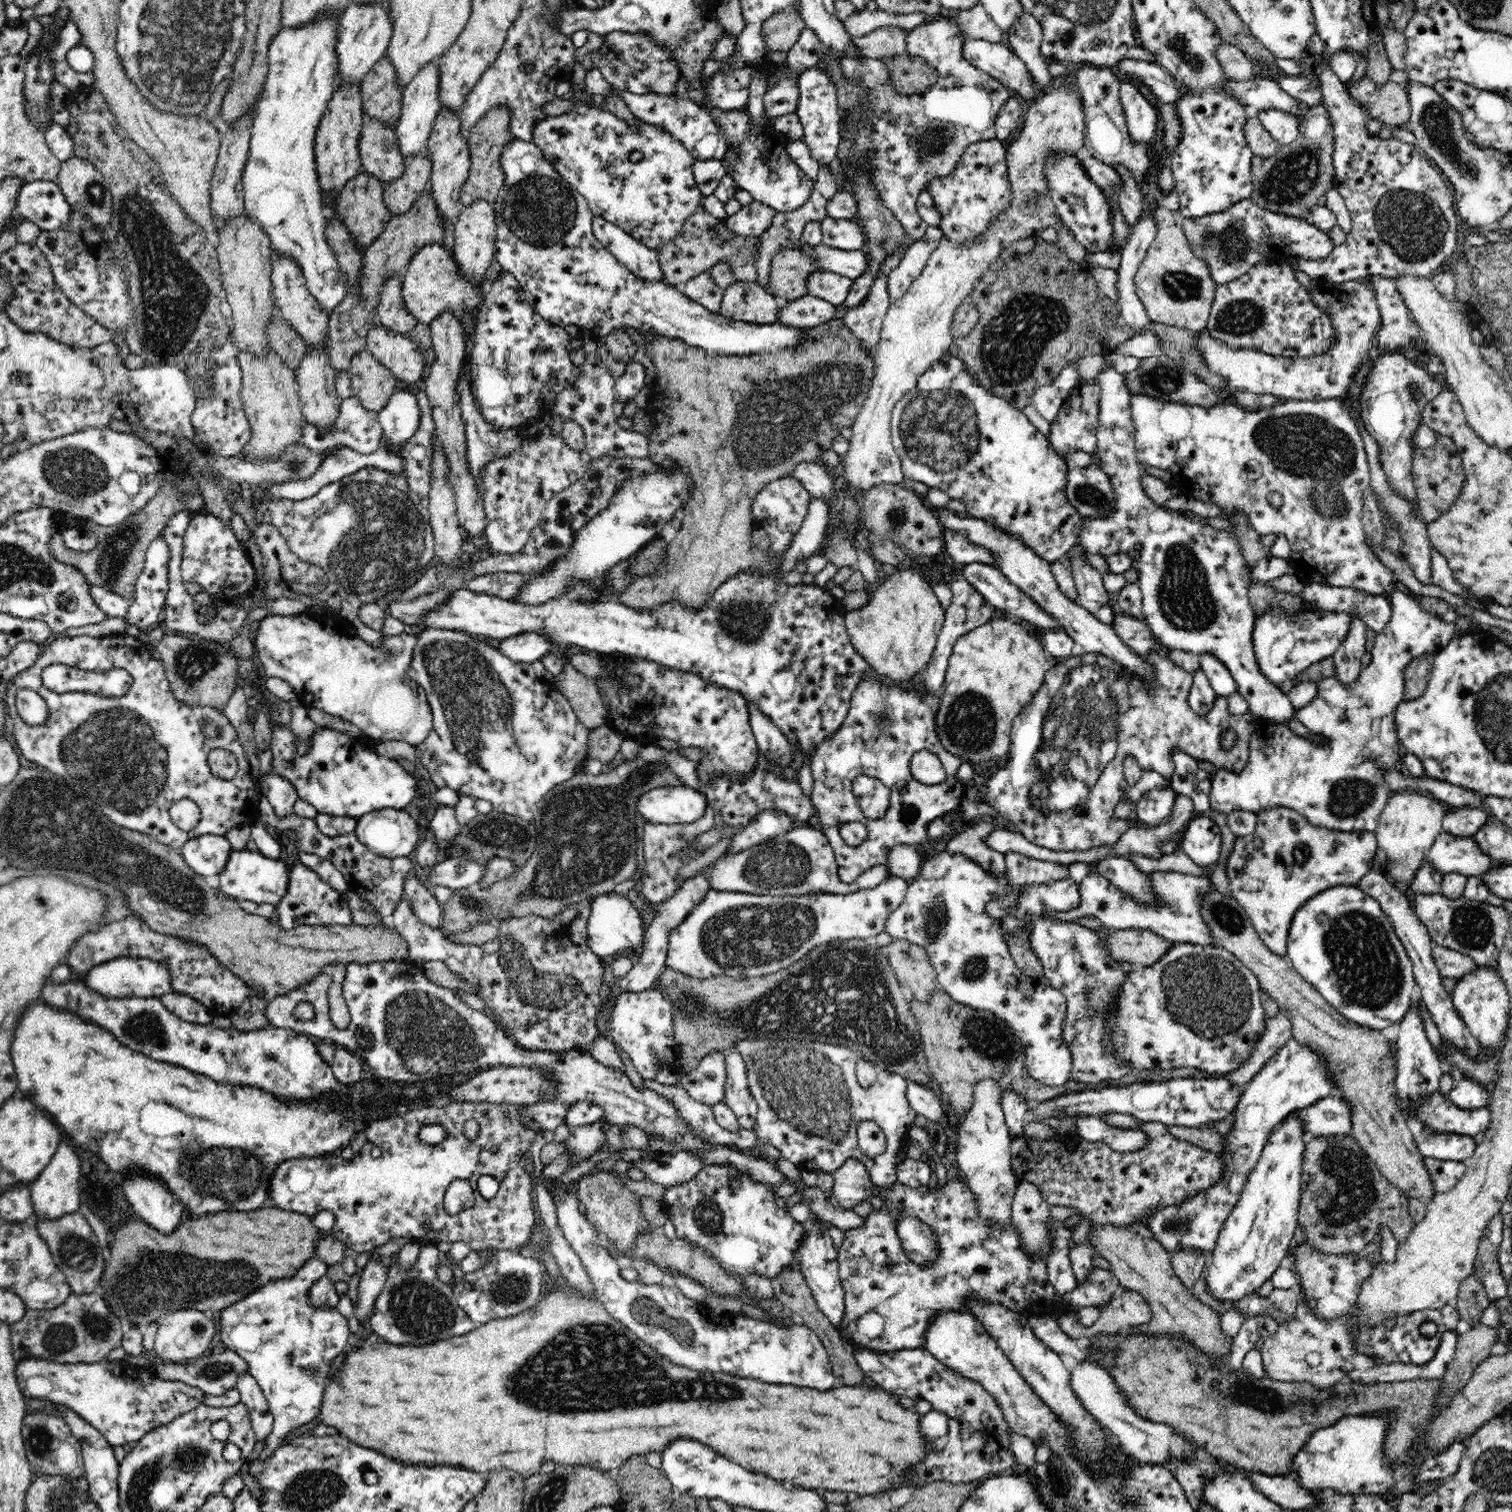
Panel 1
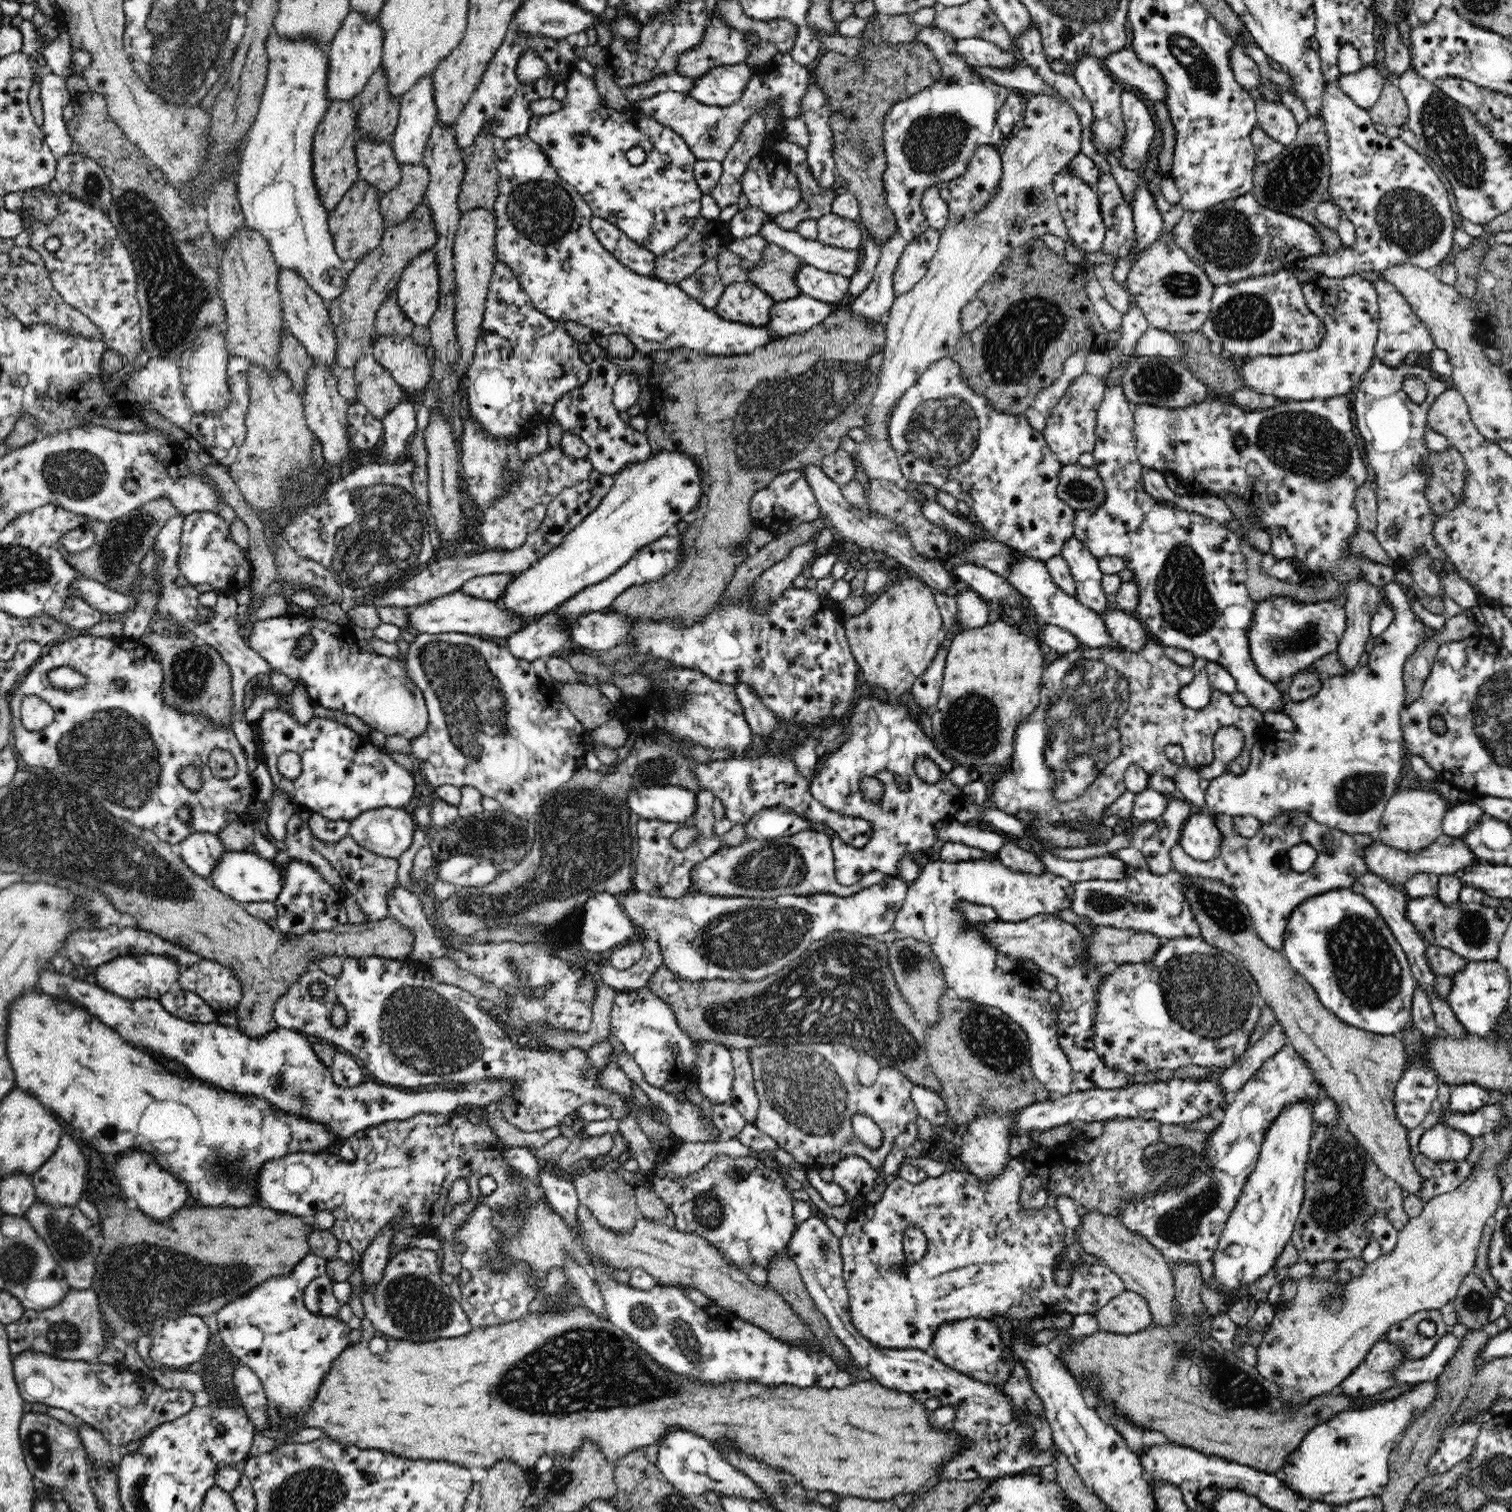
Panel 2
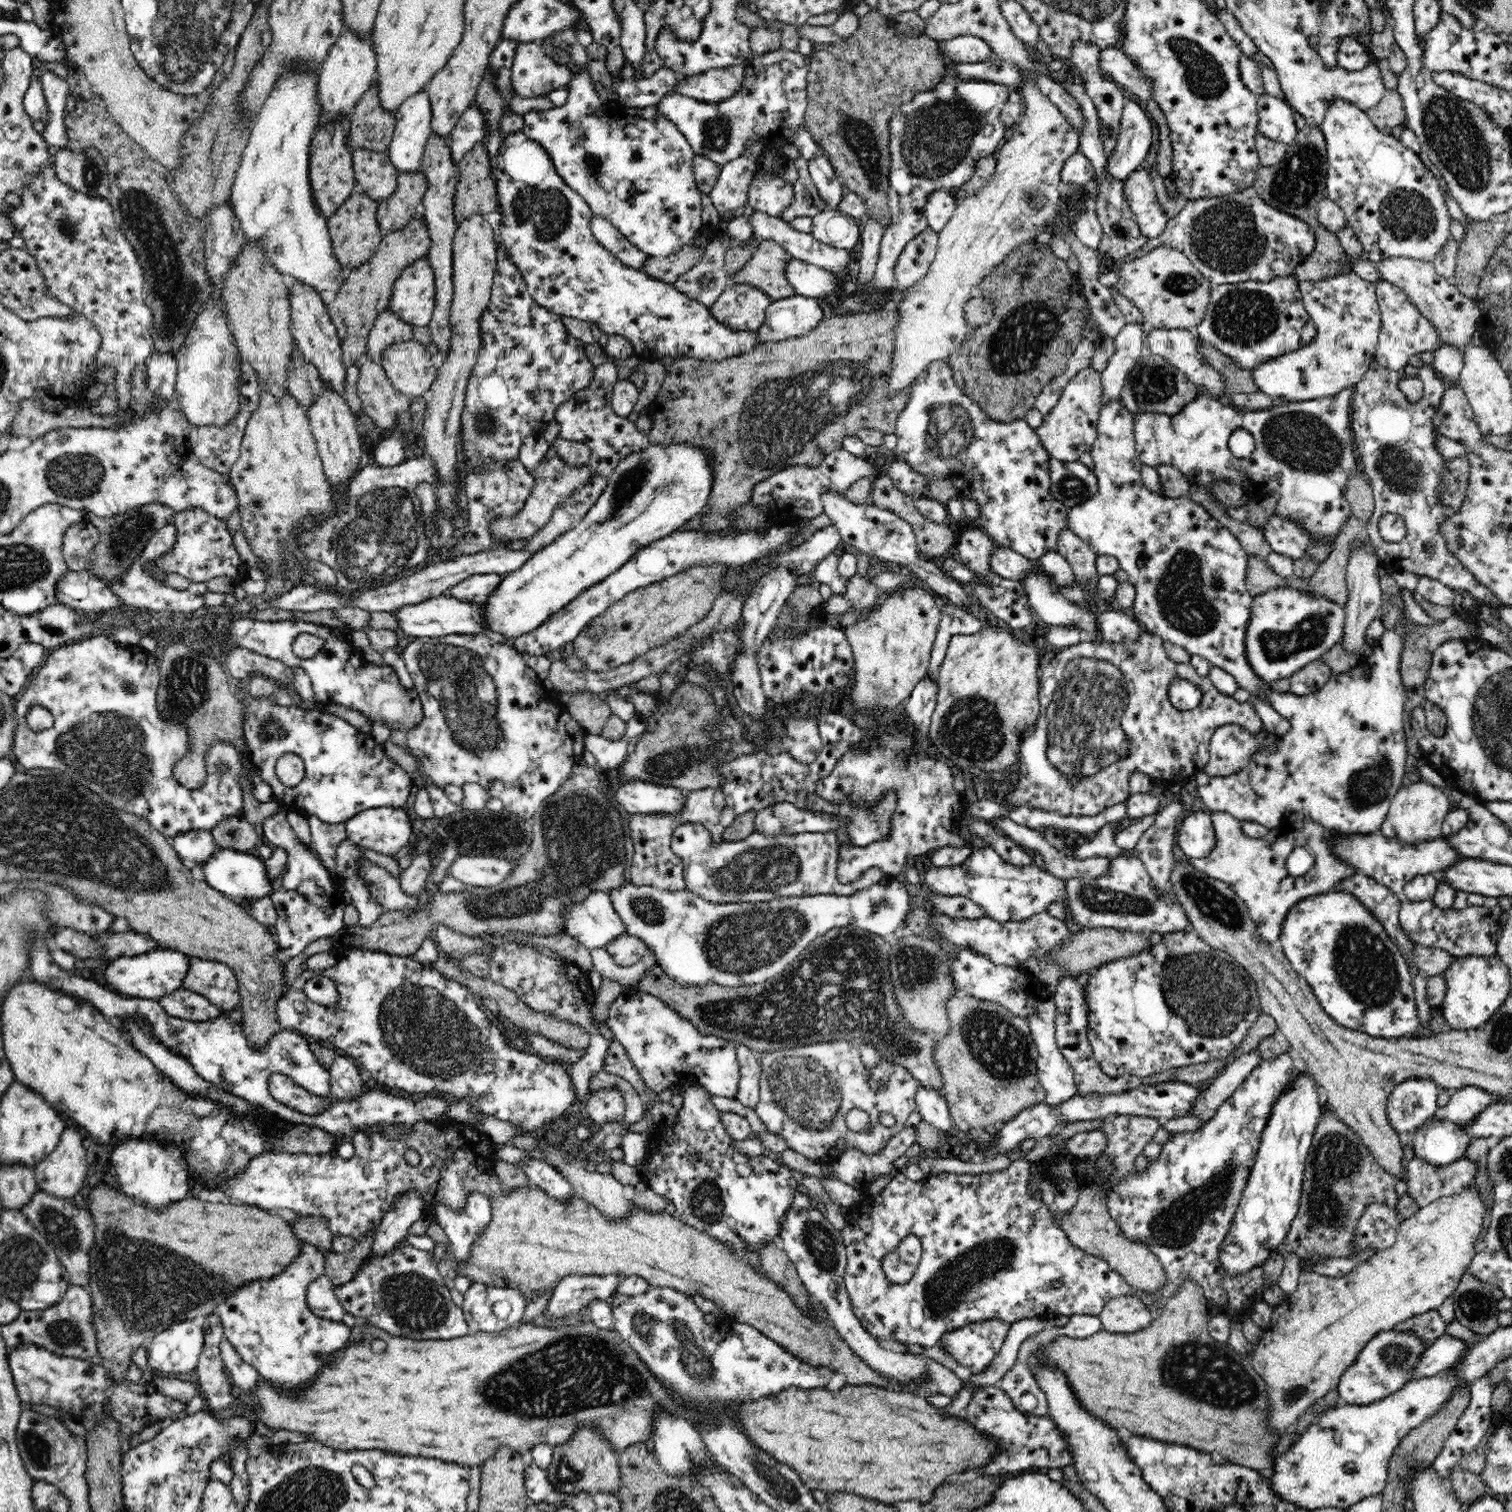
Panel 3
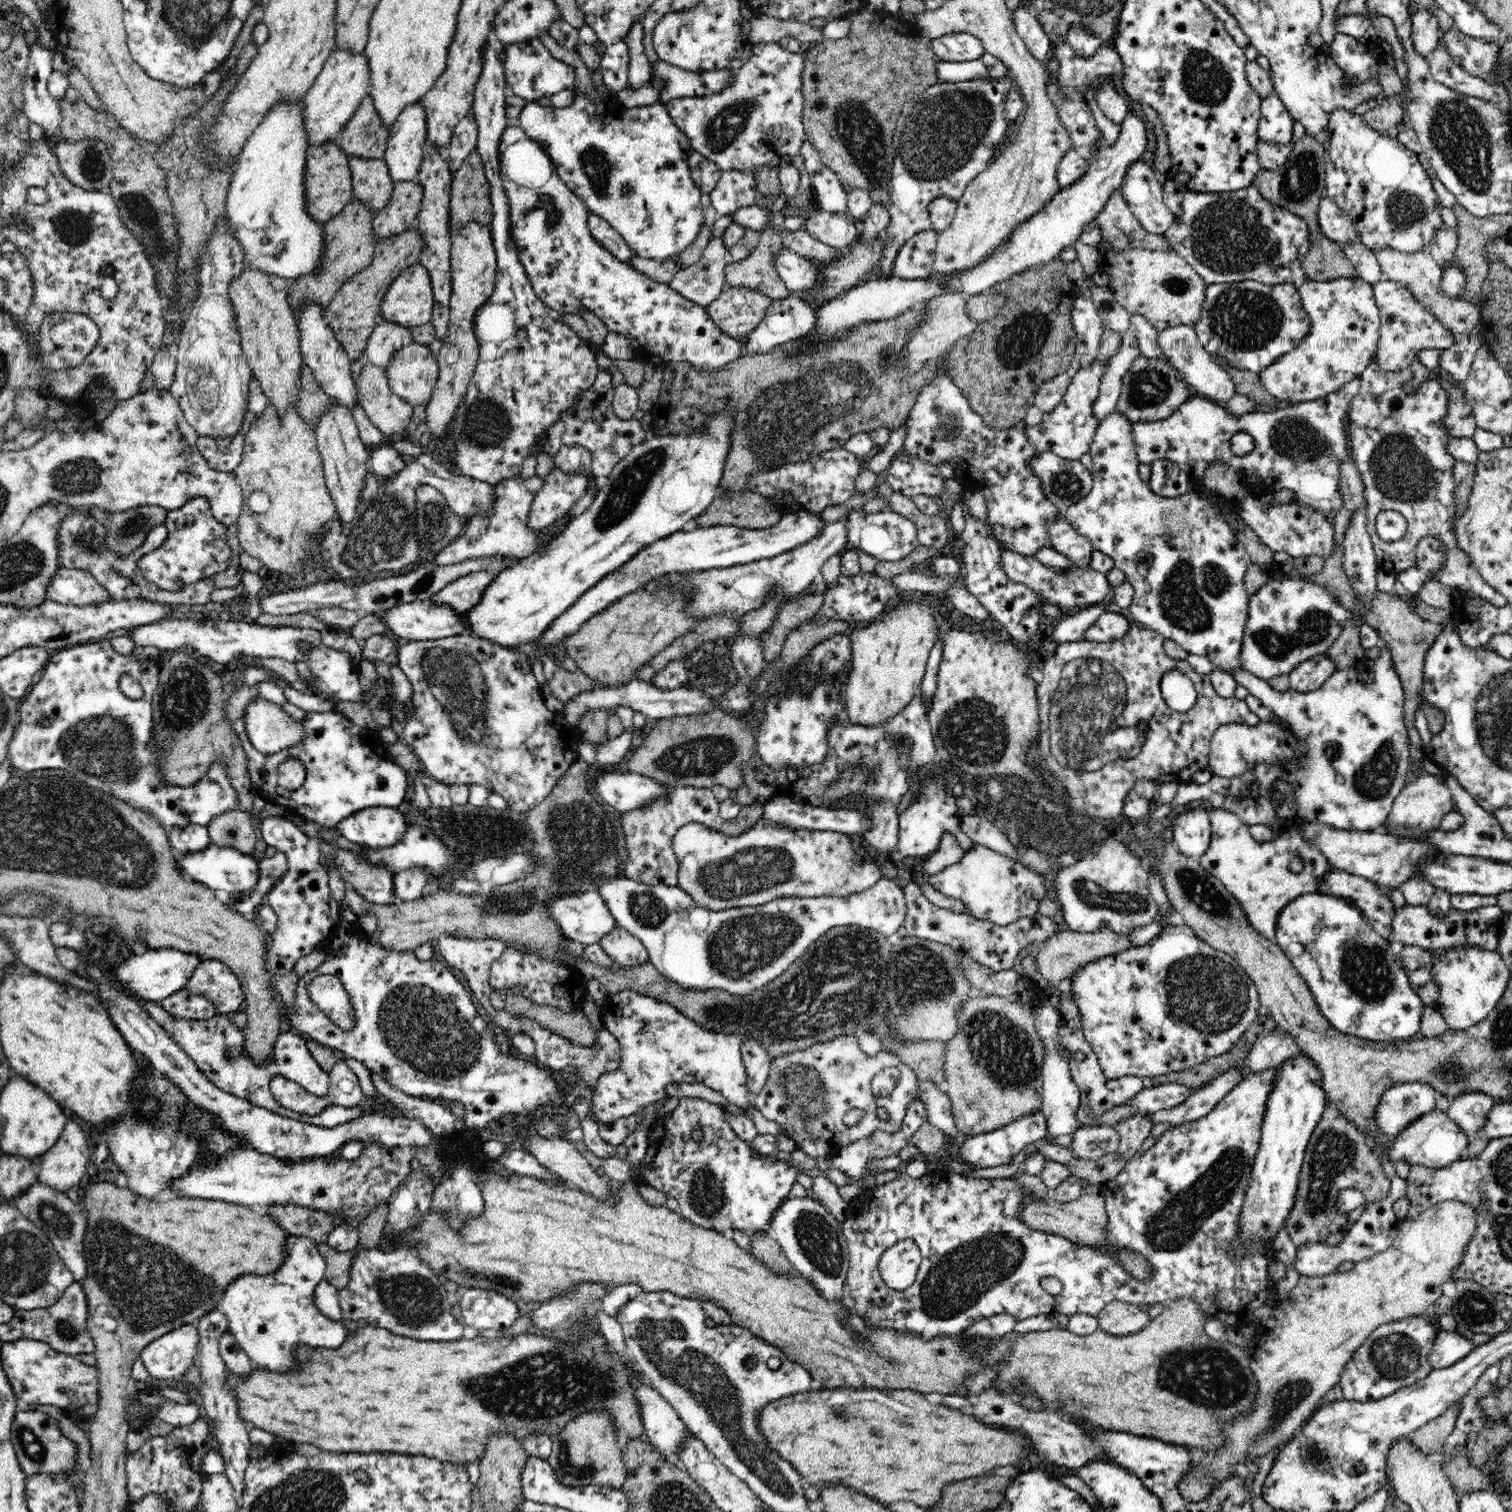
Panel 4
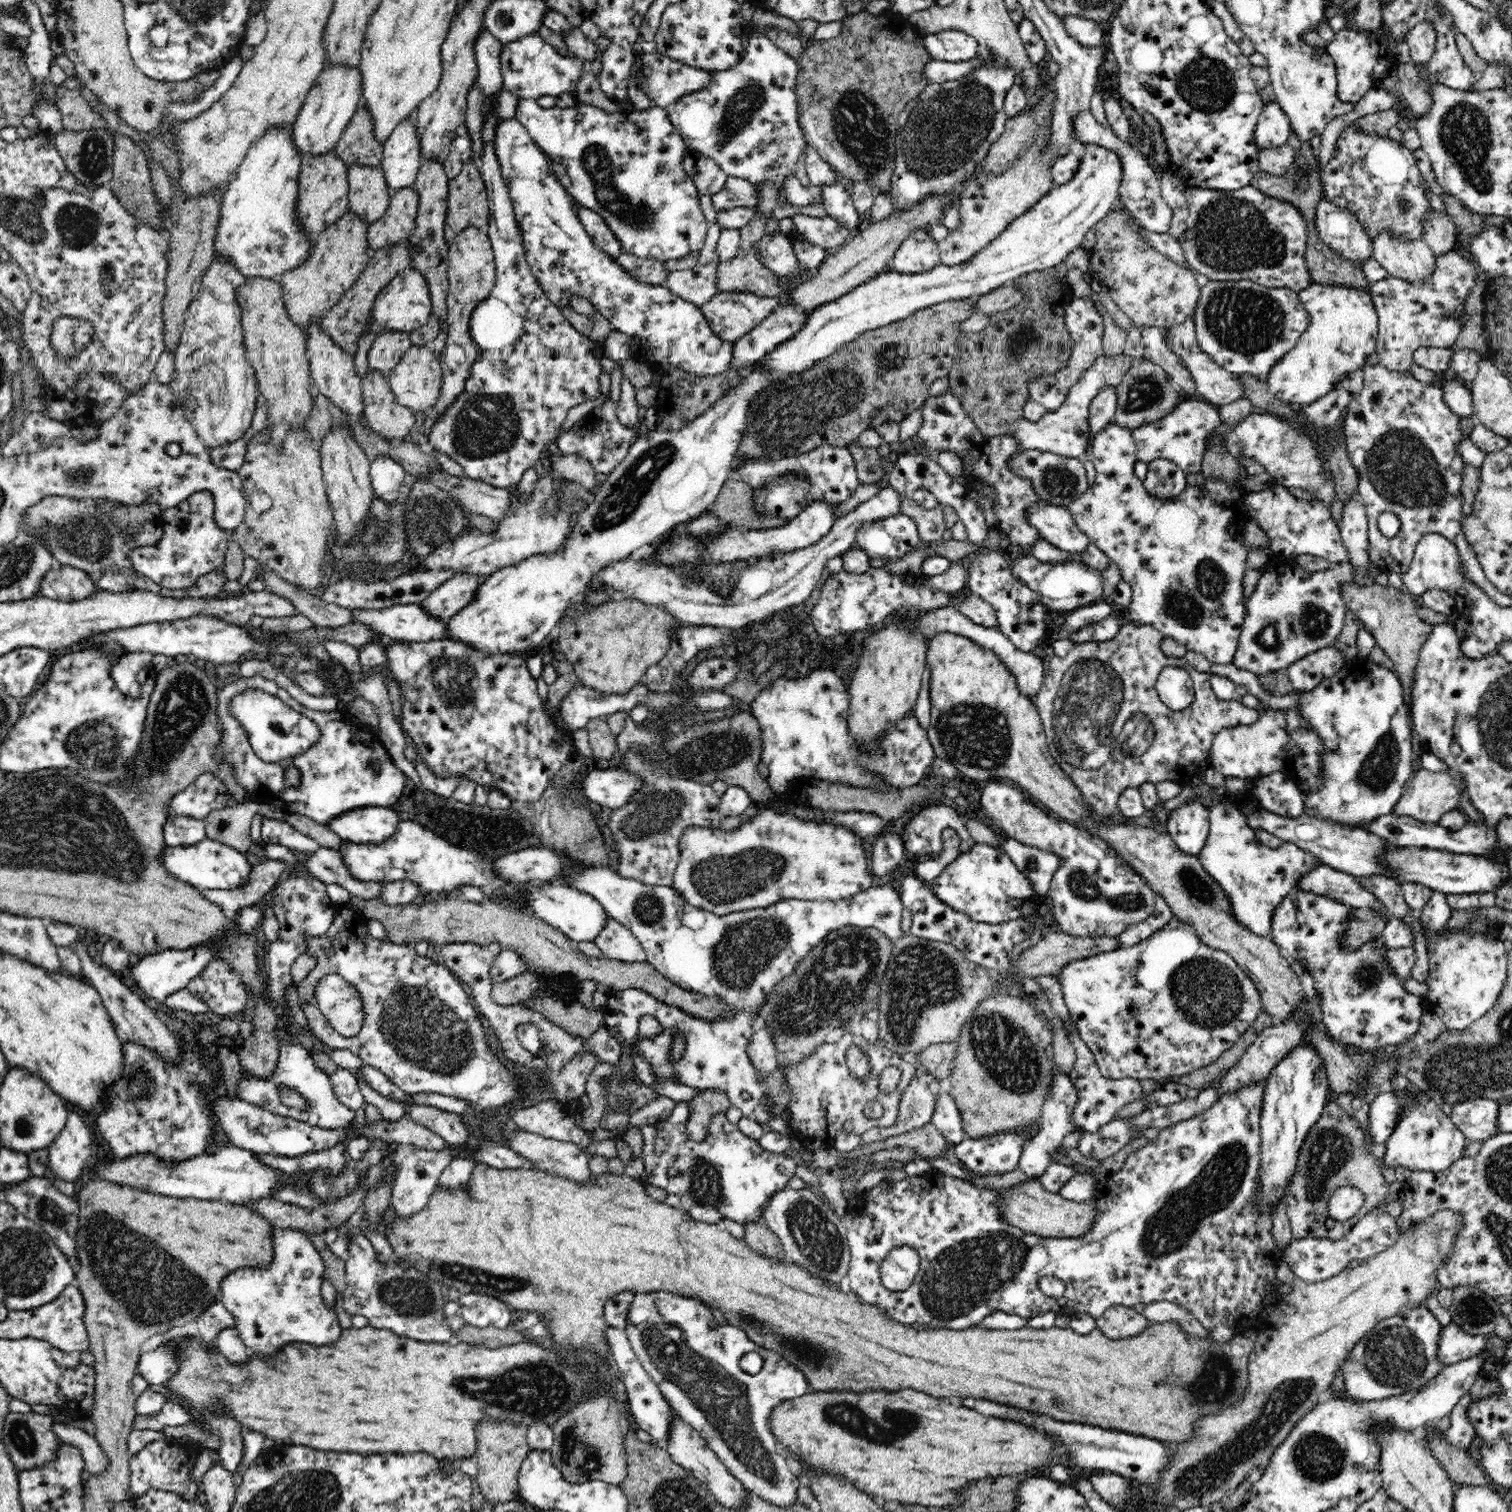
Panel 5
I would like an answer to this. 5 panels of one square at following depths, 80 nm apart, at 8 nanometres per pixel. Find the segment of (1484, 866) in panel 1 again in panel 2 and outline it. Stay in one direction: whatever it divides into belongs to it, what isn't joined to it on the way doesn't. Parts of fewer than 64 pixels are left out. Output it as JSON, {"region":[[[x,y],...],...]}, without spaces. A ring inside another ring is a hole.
{"region":[[[1444,832],[1436,839],[1436,842],[1413,853],[1406,853],[1406,851],[1382,844],[1375,835],[1372,844],[1363,848],[1363,861],[1367,866],[1367,872],[1378,875],[1392,888],[1400,888],[1404,882],[1408,882],[1418,872],[1432,872],[1439,876],[1455,875],[1463,871],[1466,867],[1477,863],[1478,860],[1461,837],[1448,836]]]}

